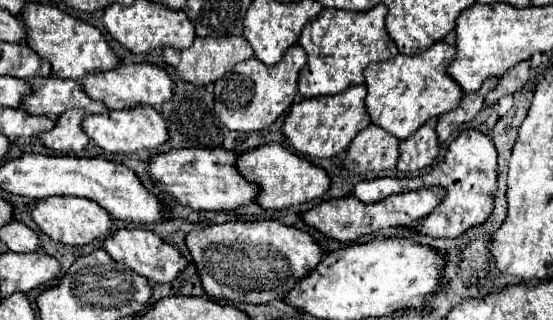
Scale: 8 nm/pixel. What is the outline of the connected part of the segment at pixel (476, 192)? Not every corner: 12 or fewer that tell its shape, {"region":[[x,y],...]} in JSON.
{"region":[[475,128],[415,178],[373,178],[353,192],[369,204],[443,186],[447,196],[417,226],[457,238],[483,224],[497,190],[497,148]]}

